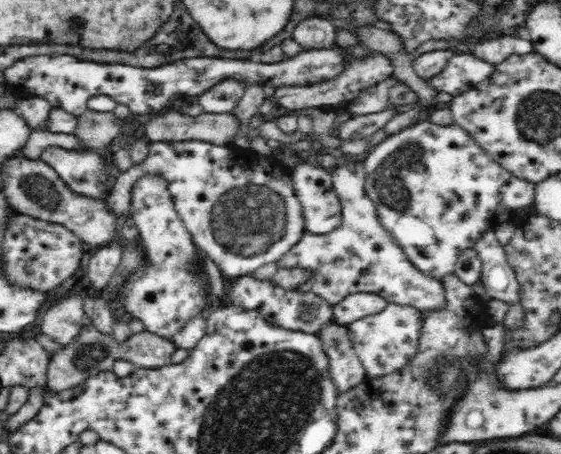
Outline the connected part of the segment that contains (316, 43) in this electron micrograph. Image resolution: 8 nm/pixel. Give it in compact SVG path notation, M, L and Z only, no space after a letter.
M308 18L296 26L292 39L304 51L328 49L334 47L337 32L338 30L324 18Z

